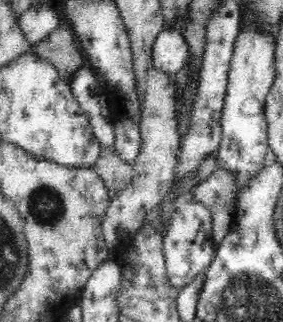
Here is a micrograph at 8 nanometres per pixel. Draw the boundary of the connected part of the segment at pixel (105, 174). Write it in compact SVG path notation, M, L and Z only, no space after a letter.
M102 146L99 158L91 167L104 180L111 198L133 181L134 167L119 158L114 147Z

